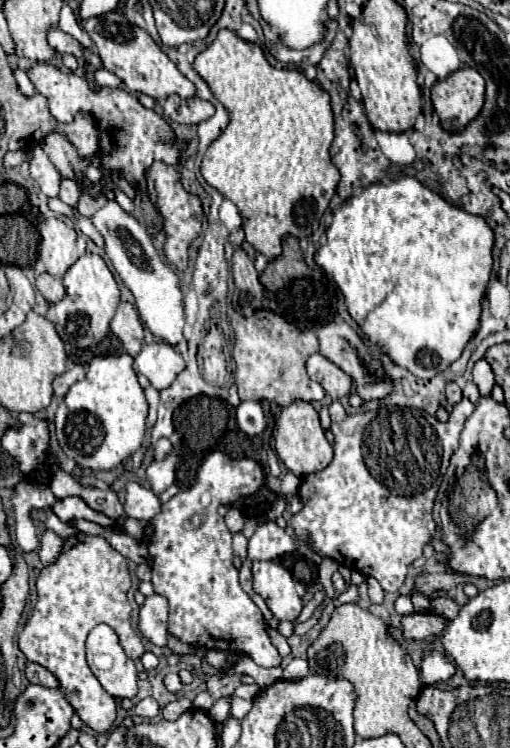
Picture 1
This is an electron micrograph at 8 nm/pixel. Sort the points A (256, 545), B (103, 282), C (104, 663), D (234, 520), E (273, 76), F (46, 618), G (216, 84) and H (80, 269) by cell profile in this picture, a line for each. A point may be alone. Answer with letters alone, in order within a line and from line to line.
A
B H
C
D
E G
F

